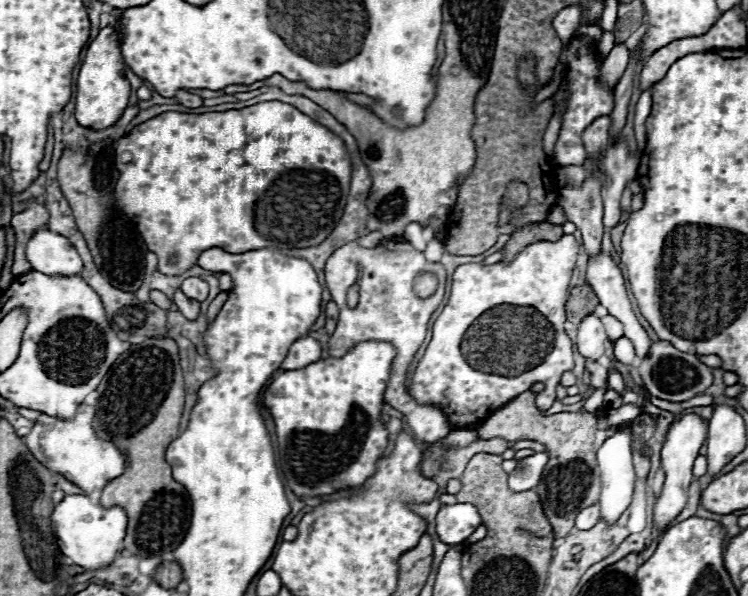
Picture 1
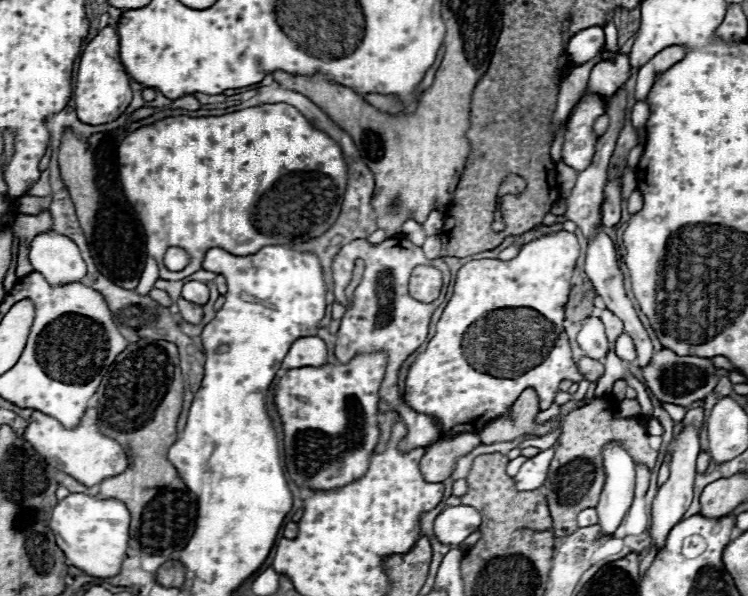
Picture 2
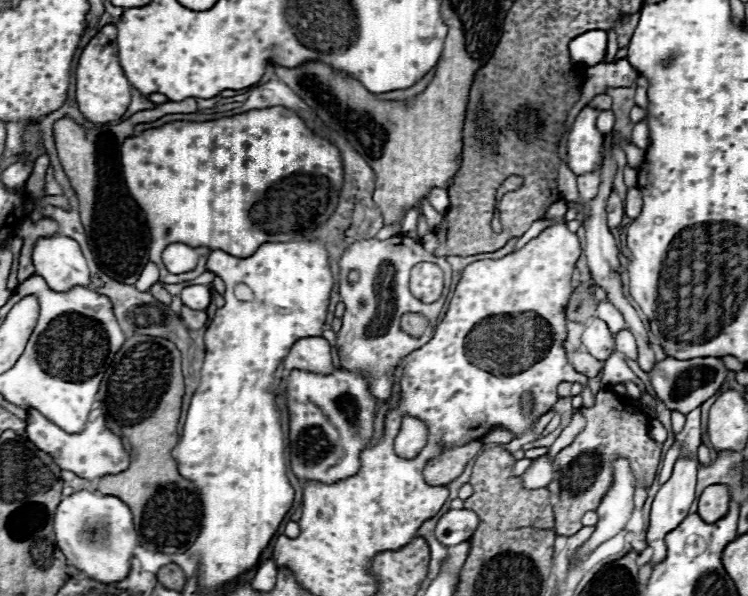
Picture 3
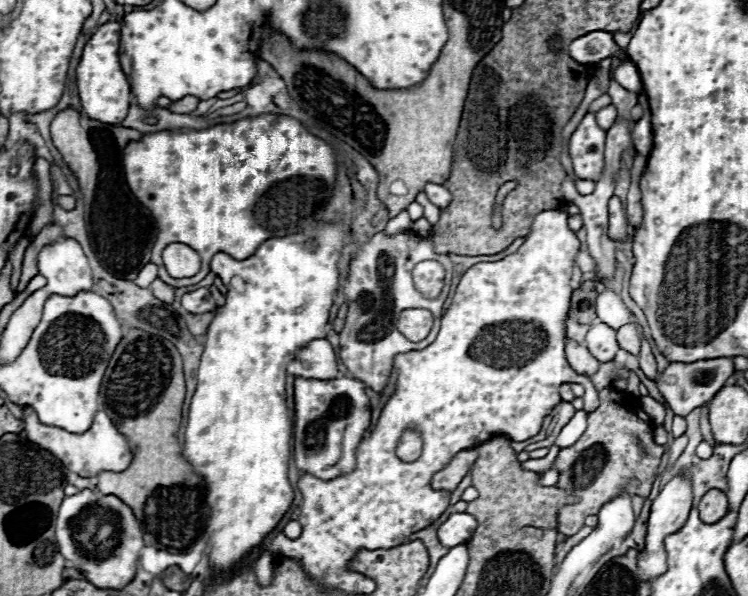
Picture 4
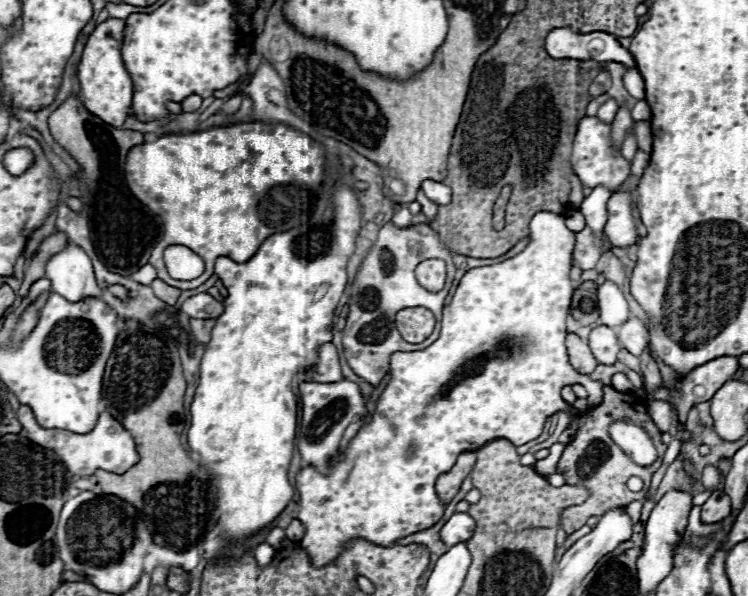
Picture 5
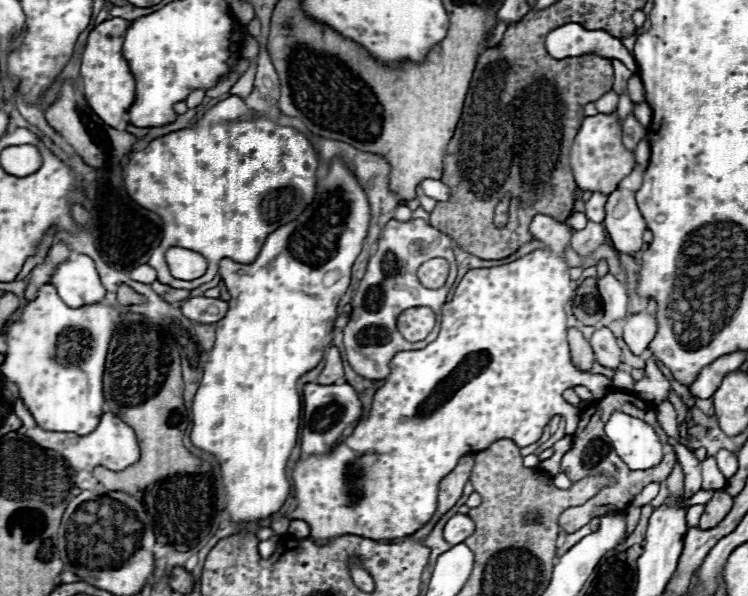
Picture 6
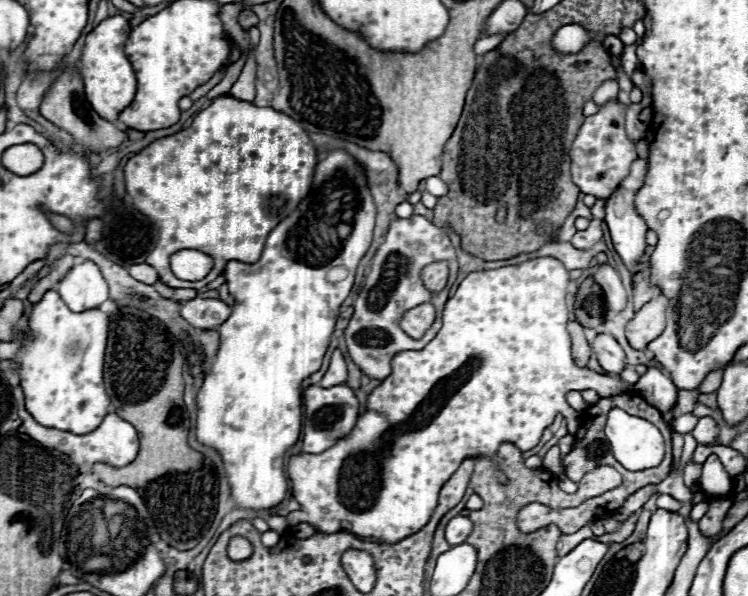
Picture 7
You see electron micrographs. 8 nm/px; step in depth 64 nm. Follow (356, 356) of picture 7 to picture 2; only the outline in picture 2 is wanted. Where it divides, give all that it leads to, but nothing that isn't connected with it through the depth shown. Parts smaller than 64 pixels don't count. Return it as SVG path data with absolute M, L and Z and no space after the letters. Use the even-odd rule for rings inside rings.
M398 236L388 238L380 244L368 244L366 240L354 240L354 242L342 246L340 252L332 260L332 284L334 284L334 298L338 304L346 306L346 302L348 302L344 296L344 288L352 280L352 270L356 266L356 260L364 262L364 276L362 276L360 286L354 292L354 306L348 308L340 320L334 356L340 362L348 362L352 356L356 356L360 352L374 352L374 350L388 352L388 368L386 368L386 376L380 386L380 398L394 406L394 410L400 414L400 420L408 428L408 436L400 442L400 448L402 450L410 450L410 448L418 448L418 446L426 448L426 446L434 444L436 440L440 440L440 436L442 436L440 426L436 424L436 420L432 416L424 416L422 412L416 412L406 404L406 400L402 398L402 394L398 390L398 372L400 372L400 366L404 364L404 360L412 352L416 352L418 346L428 336L430 318L432 318L434 310L442 304L446 286L450 282L448 266L442 260L428 260L424 256L422 248L418 248L412 242L398 238ZM424 264L436 266L444 276L442 294L436 298L436 302L428 302L428 304L418 302L408 294L408 280L410 280L412 270L416 266L424 266Z

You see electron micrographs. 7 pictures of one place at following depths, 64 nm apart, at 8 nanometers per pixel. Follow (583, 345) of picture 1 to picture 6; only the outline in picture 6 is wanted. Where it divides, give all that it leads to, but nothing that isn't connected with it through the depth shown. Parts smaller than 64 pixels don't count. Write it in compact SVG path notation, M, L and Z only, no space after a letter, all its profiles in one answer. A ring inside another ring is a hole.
M600 328L600 330L594 330L592 338L590 338L590 346L596 354L596 360L606 366L606 368L618 368L620 366L620 356L622 356L622 350L616 342L616 336L608 330L608 328Z

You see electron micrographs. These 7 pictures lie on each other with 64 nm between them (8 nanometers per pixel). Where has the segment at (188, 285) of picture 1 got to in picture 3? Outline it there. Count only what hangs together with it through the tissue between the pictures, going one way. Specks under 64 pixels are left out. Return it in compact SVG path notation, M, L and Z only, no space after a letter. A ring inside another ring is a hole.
M192 284L182 290L182 302L192 310L206 310L210 304L210 288L202 284Z

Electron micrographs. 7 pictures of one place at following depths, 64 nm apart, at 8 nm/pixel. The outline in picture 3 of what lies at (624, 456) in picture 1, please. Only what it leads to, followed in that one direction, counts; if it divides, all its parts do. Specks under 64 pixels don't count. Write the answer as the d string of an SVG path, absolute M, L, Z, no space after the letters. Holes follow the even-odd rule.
M616 458L612 462L614 470L614 482L606 496L602 498L598 512L598 524L594 534L588 538L588 542L578 550L578 556L594 552L602 542L610 540L618 532L624 530L630 512L634 508L634 476L630 470L630 464L626 458Z

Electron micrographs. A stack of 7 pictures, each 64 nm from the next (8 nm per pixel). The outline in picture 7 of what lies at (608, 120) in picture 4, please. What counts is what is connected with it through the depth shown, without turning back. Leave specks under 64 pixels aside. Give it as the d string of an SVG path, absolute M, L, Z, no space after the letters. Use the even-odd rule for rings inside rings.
M608 80L608 82L604 82L604 84L594 92L594 102L596 102L598 106L604 106L604 104L608 104L610 100L616 100L616 96L618 96L618 82L616 82L616 80Z

